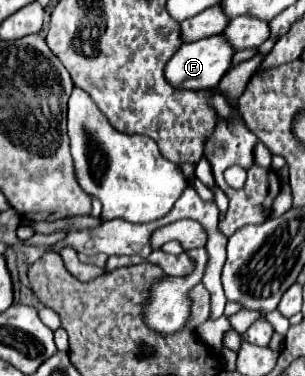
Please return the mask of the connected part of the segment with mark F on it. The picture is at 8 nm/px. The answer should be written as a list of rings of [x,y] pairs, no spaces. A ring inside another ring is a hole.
[[[216,34],[216,36],[208,36],[202,40],[196,40],[192,44],[182,44],[178,48],[178,52],[170,58],[168,66],[166,66],[166,80],[176,86],[176,88],[184,88],[184,90],[210,90],[210,88],[218,88],[222,76],[226,74],[226,70],[232,64],[236,50],[230,46],[230,42],[226,40],[224,34]]]

